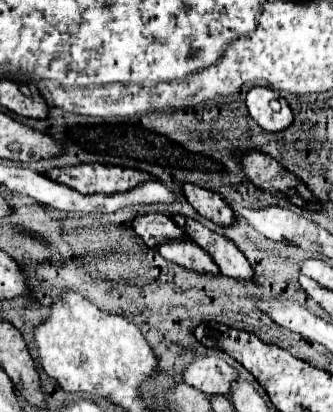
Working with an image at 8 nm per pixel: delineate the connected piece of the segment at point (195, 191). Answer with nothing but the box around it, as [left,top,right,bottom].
[184,184,236,226]

